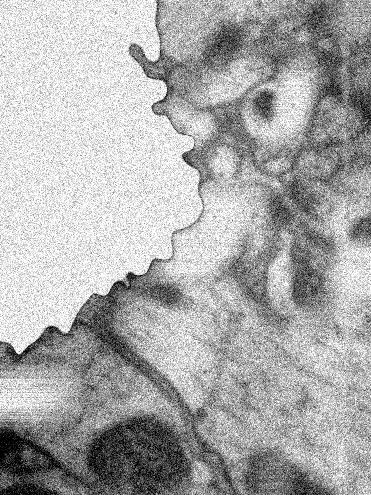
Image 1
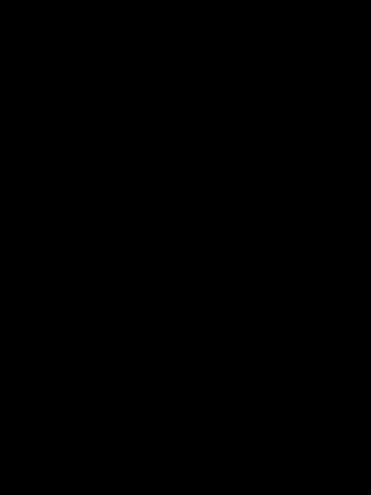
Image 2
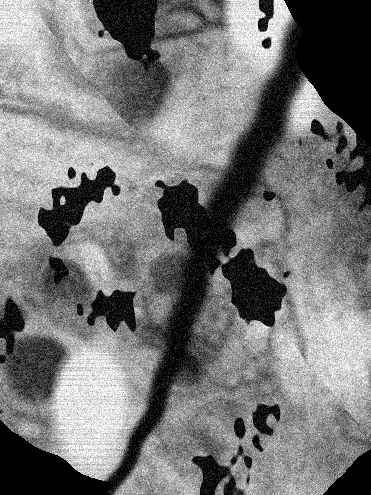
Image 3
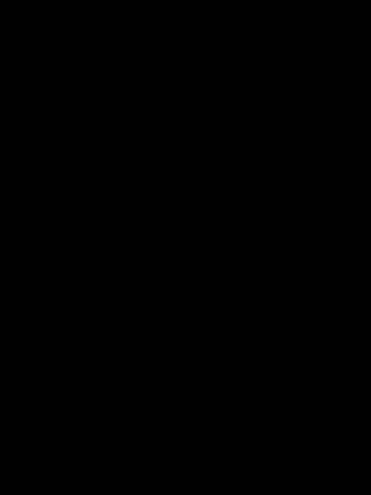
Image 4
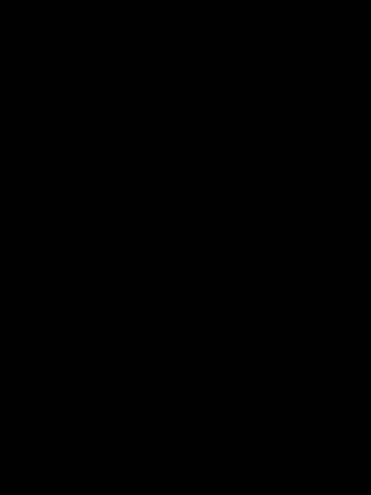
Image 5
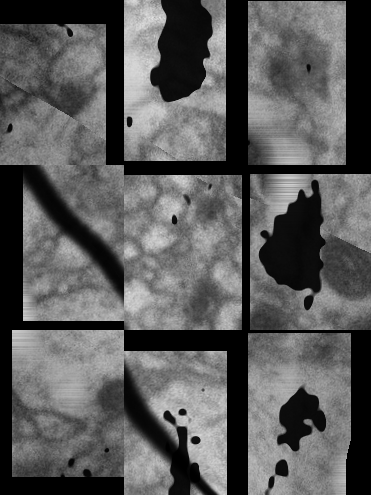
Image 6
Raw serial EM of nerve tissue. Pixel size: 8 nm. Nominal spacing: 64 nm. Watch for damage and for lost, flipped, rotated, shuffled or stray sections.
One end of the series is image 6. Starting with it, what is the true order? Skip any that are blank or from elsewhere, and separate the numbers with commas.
6, 3, 1

